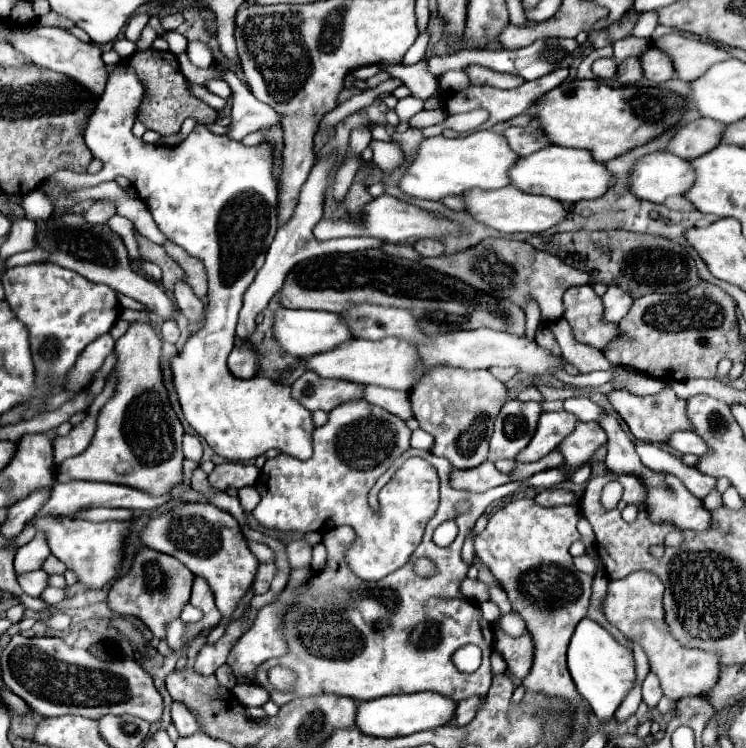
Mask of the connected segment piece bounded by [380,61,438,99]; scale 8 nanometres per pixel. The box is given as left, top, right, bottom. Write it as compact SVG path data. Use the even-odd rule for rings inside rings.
M420 61L420 63L416 63L416 65L380 63L380 67L382 67L390 77L398 77L404 85L408 85L414 97L428 99L428 97L432 97L432 93L438 91L438 81L426 71L426 61Z

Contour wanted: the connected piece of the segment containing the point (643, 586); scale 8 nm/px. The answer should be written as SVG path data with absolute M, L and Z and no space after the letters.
M634 571L624 579L610 581L608 593L602 599L602 613L610 625L620 629L620 633L638 643L648 655L650 671L660 679L662 691L668 699L678 701L682 697L700 697L718 679L718 655L700 649L682 647L666 629L664 609L662 609L664 585L652 571Z

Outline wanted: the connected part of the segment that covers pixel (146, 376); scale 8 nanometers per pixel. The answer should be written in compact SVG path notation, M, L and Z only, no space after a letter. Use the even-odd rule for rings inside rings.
M132 323L126 335L116 341L116 365L112 369L114 395L100 409L90 447L58 465L58 483L74 480L120 483L162 495L182 481L184 429L170 407L160 357L162 341L146 323Z

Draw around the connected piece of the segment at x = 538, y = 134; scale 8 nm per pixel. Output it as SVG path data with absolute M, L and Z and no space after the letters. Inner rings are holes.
M528 125L528 127L510 127L502 135L506 137L510 149L514 153L518 153L520 157L526 157L526 155L530 155L530 153L550 145L546 135L542 135L542 131L538 127L534 127L534 125Z

